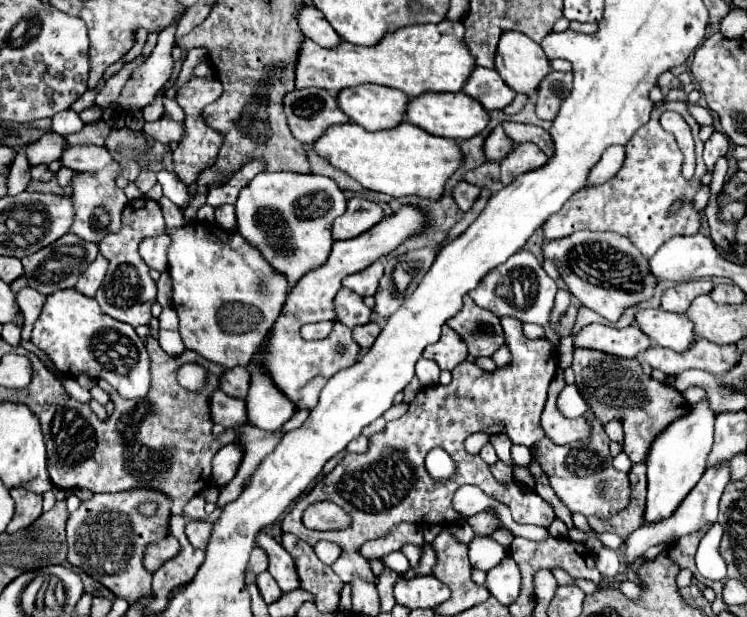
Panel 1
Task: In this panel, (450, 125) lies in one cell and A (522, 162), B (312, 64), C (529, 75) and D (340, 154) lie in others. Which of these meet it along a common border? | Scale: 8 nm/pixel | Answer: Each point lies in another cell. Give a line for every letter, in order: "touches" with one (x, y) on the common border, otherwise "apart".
A: apart
B: touches (435, 91)
C: apart
D: touches (429, 132)

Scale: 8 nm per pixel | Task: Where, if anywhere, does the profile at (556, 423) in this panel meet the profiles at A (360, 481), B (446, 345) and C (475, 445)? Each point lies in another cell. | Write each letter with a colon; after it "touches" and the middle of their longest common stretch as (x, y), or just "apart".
A: touches (545, 403)
B: apart
C: apart

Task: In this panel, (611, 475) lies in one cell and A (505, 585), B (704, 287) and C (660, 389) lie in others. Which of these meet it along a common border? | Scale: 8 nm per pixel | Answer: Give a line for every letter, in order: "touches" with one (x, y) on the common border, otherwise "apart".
A: apart
B: apart
C: touches (596, 417)

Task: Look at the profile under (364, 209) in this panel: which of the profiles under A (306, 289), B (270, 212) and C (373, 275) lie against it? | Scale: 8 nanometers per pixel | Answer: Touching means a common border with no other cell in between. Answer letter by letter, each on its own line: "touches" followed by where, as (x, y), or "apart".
A: touches (361, 232)
B: touches (336, 218)
C: apart

